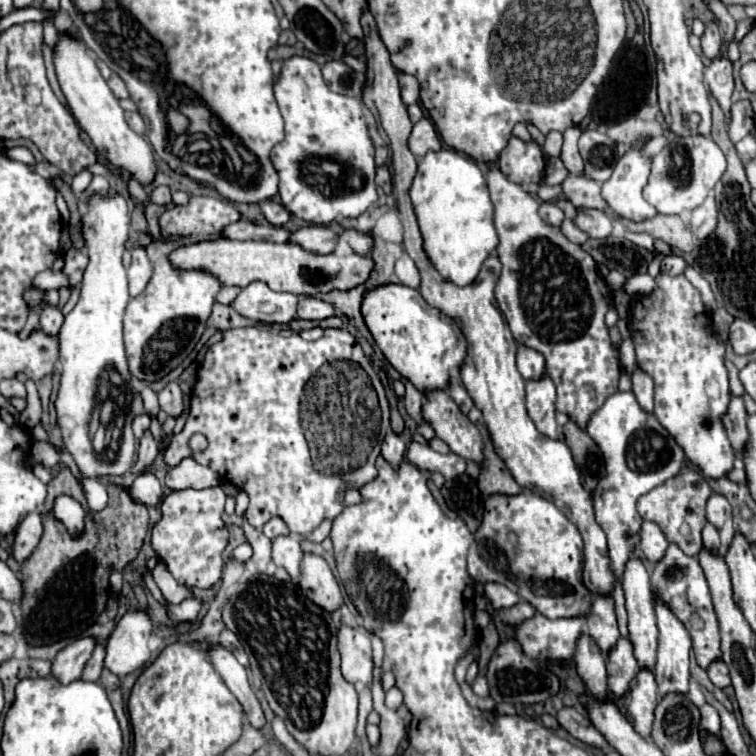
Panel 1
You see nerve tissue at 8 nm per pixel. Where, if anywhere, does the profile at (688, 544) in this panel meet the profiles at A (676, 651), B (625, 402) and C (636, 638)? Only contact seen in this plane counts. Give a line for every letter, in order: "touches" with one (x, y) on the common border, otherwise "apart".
A: apart
B: touches (651, 489)
C: apart

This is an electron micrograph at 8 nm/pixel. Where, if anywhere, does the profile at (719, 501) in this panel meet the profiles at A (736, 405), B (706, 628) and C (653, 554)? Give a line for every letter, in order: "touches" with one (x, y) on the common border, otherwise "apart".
A: apart
B: apart
C: apart

